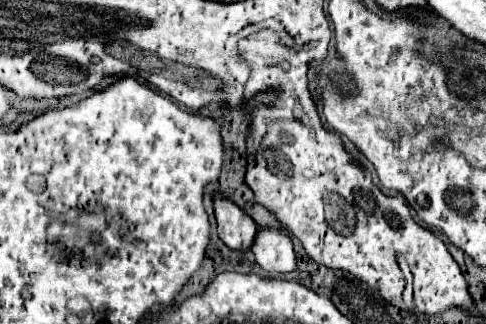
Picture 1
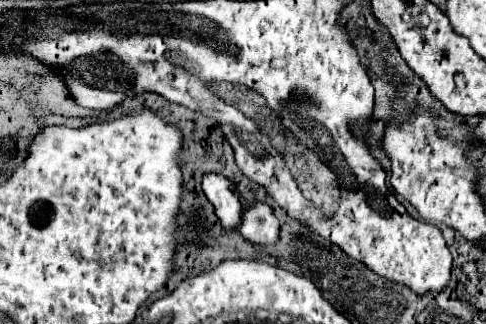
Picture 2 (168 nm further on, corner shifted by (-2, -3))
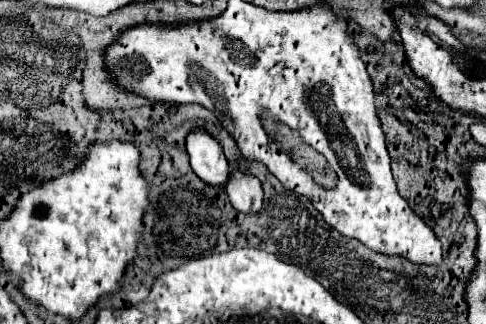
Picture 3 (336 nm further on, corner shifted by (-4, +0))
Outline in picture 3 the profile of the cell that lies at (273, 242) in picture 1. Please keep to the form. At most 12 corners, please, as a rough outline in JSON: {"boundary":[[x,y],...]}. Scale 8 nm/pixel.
{"boundary":[[233,170],[225,192],[237,212],[257,214],[263,190],[253,174]]}

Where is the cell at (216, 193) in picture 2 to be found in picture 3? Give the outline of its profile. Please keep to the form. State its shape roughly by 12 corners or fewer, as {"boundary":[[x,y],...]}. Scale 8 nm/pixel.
{"boundary":[[203,128],[185,140],[193,172],[223,186],[229,166],[221,144]]}

